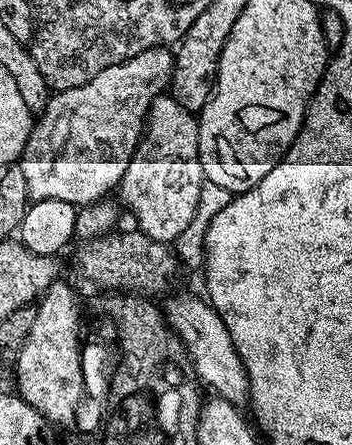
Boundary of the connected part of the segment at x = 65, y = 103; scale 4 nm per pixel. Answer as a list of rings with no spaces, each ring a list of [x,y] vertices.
[[[154,47],[145,53],[137,53],[137,57],[129,57],[129,61],[121,65],[109,65],[109,69],[101,69],[101,73],[97,73],[97,77],[85,85],[54,92],[47,100],[47,108],[34,120],[29,141],[17,160],[25,175],[30,198],[35,201],[69,201],[79,209],[106,200],[125,177],[131,155],[143,138],[149,109],[156,97],[168,90],[173,68],[174,54],[166,47]]]

